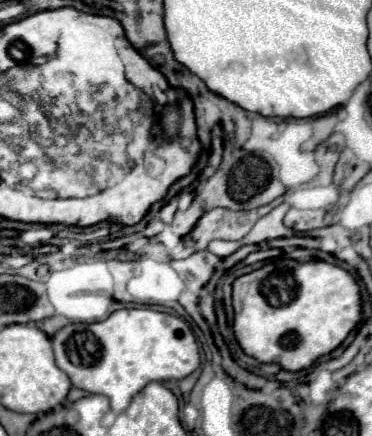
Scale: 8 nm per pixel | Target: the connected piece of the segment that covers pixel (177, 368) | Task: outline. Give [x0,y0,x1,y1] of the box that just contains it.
[52,308,200,414]

